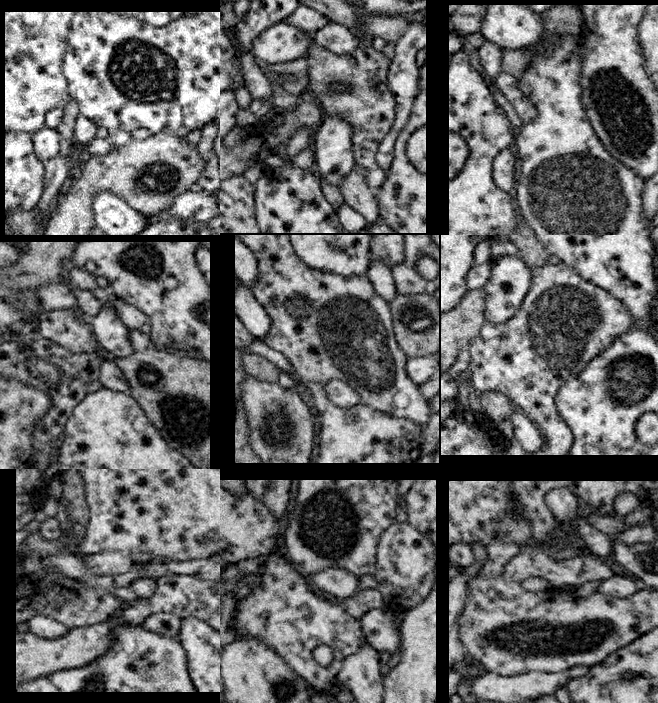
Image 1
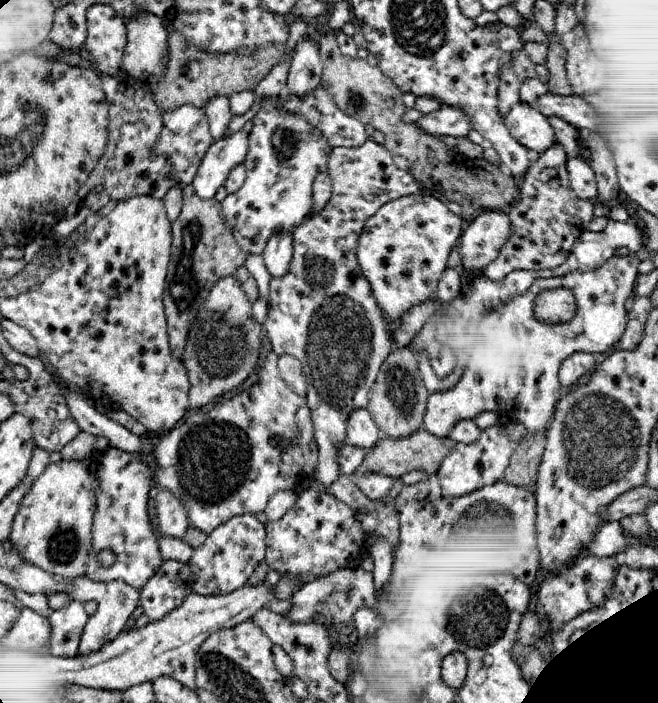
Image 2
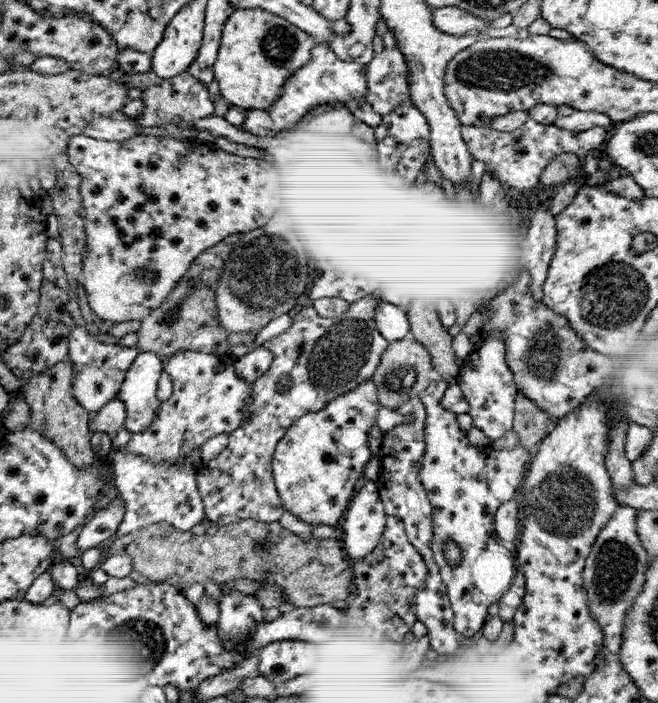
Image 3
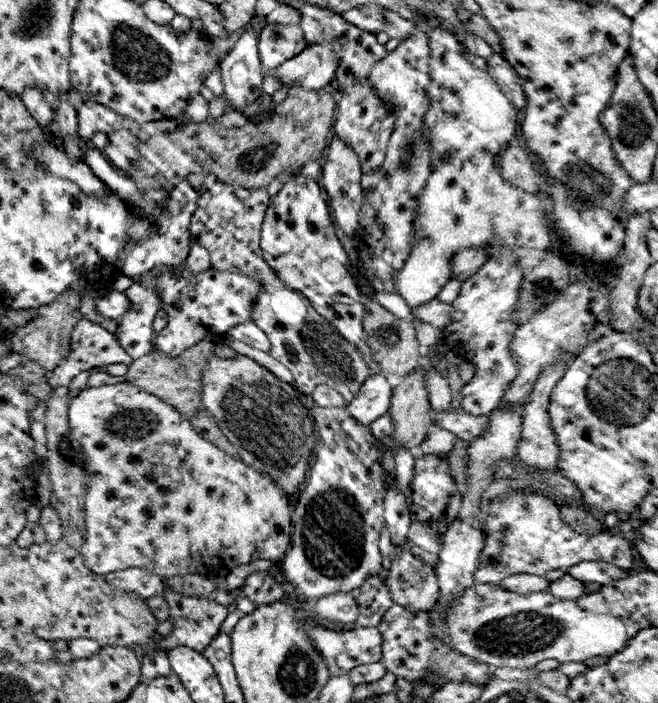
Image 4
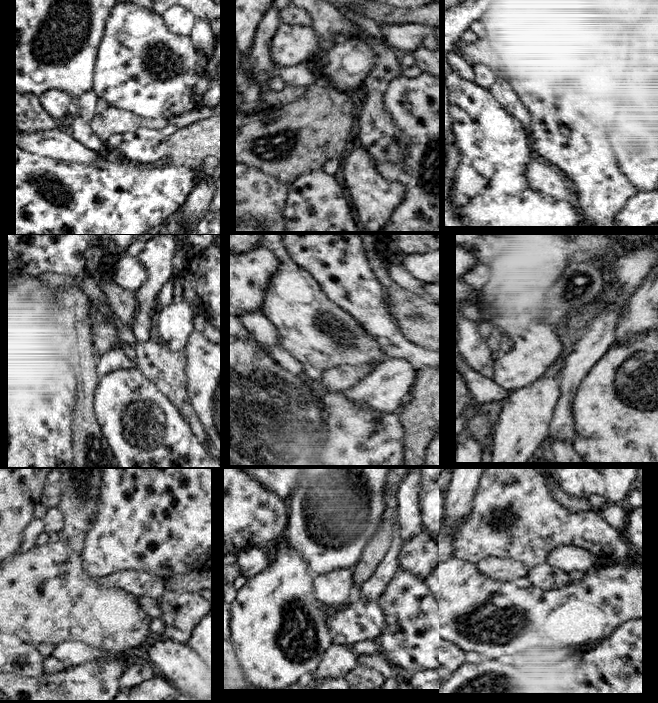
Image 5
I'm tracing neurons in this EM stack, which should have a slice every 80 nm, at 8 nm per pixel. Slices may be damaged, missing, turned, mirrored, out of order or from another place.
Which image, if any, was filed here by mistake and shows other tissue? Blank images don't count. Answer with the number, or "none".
none

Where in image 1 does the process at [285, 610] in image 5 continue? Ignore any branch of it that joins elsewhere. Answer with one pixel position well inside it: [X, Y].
[262, 691]

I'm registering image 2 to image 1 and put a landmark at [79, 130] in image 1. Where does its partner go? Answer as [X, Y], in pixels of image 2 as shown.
[339, 2]

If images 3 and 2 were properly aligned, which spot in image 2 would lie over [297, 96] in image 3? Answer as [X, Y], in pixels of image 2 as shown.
[122, 515]

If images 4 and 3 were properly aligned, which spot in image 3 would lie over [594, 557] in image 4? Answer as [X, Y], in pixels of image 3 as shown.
[573, 135]

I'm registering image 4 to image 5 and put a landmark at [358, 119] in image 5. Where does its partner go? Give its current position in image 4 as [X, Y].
[339, 114]

